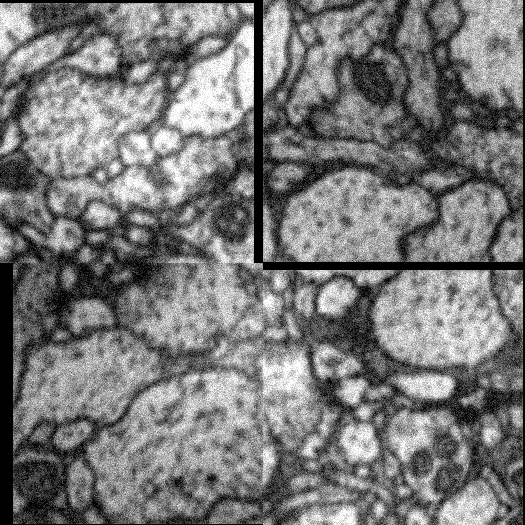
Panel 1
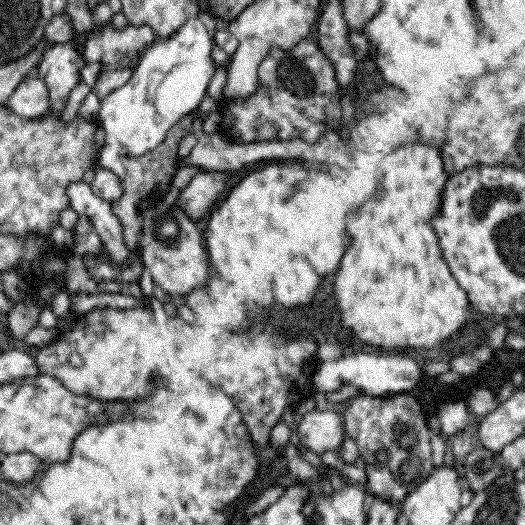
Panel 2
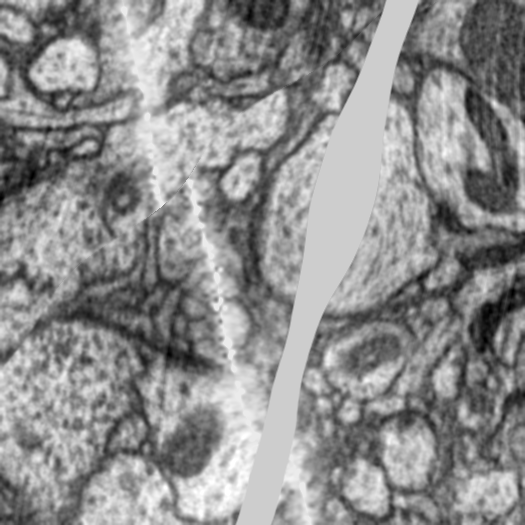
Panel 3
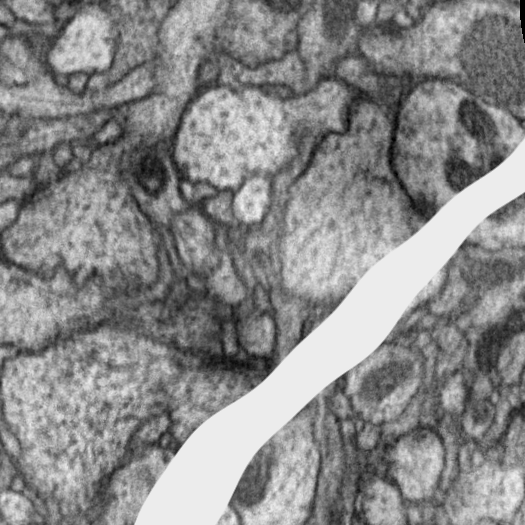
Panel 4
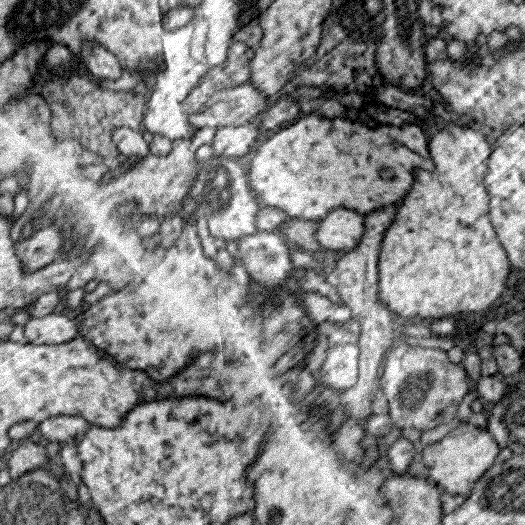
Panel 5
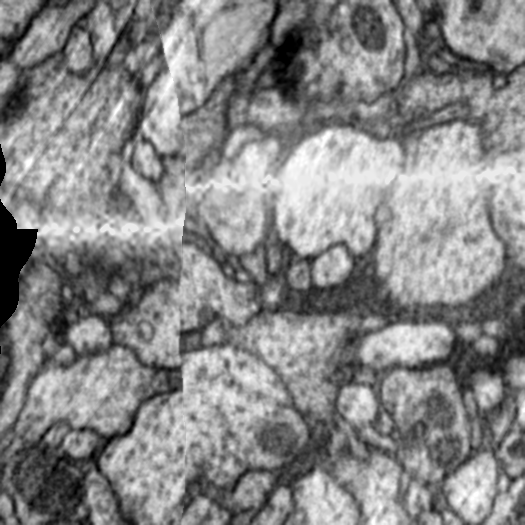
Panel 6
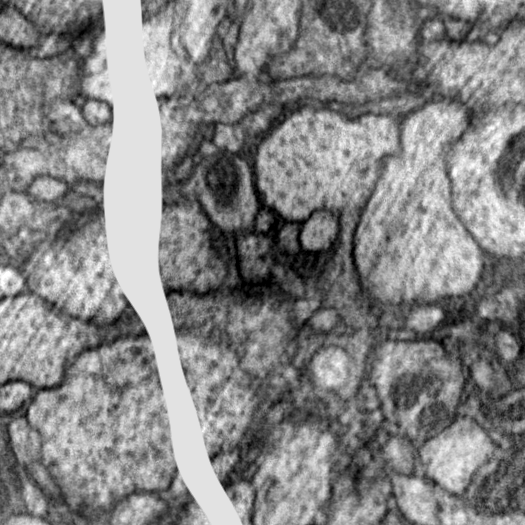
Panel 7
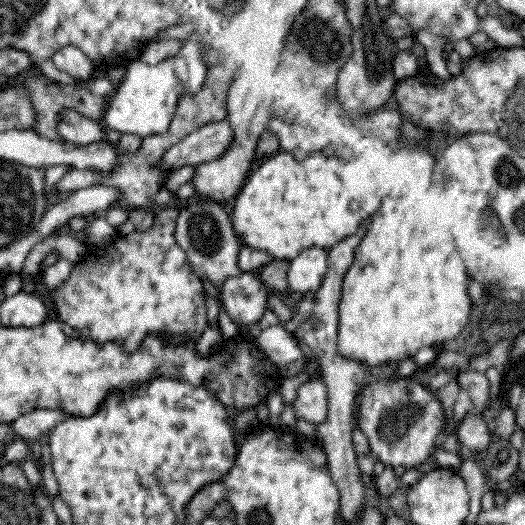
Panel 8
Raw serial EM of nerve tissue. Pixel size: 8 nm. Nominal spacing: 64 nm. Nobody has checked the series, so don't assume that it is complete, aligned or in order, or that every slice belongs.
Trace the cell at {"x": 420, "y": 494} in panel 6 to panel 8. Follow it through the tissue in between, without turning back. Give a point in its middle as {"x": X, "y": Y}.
{"x": 387, "y": 484}

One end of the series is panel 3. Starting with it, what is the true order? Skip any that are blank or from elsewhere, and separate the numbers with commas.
3, 4, 8, 5, 7, 1, 2, 6

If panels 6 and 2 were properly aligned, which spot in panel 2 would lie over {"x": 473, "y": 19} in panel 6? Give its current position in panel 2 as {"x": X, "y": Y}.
{"x": 412, "y": 50}

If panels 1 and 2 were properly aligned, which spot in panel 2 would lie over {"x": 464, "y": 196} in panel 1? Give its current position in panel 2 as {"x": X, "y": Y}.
{"x": 401, "y": 162}

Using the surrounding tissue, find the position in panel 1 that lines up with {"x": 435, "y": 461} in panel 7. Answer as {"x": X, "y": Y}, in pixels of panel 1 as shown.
{"x": 448, "y": 522}

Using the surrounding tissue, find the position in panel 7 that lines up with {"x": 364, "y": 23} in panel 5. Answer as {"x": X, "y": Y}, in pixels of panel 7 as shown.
{"x": 349, "y": 12}

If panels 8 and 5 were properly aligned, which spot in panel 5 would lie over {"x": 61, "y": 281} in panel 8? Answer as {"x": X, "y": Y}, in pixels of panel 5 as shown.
{"x": 95, "y": 303}

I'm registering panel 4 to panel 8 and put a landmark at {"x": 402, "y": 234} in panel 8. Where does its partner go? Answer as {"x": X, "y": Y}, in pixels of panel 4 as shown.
{"x": 347, "y": 168}

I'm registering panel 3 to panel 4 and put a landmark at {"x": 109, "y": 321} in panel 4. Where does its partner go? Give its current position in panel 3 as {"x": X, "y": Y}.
{"x": 85, "y": 309}

